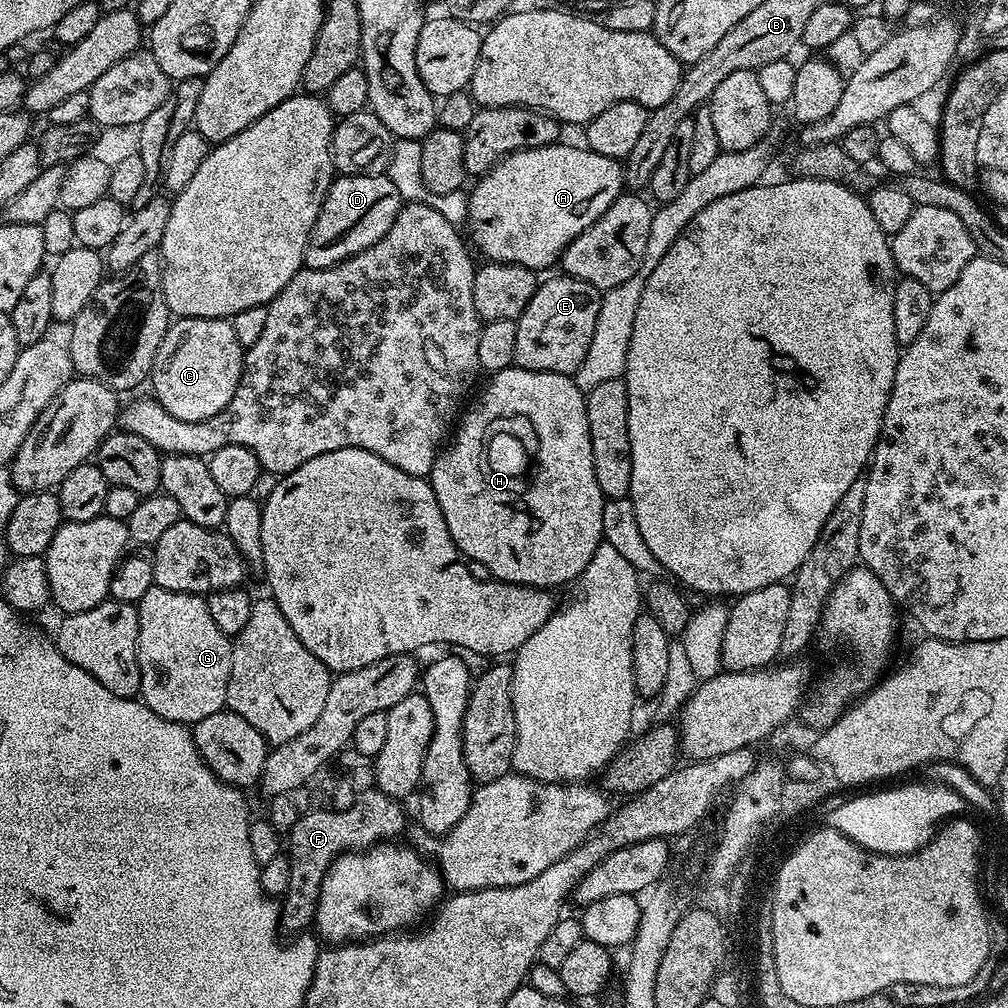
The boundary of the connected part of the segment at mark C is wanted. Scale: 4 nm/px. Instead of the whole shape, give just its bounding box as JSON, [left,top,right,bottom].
[150,316,245,422]

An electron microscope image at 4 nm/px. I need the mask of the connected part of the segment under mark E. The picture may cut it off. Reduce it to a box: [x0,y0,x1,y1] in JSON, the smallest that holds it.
[514,274,601,376]

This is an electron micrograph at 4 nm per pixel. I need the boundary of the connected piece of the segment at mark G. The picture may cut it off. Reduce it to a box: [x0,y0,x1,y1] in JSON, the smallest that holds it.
[138,586,232,725]

